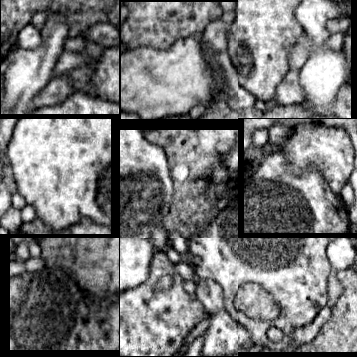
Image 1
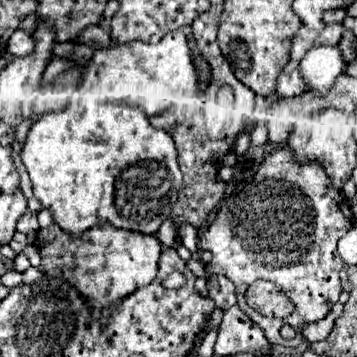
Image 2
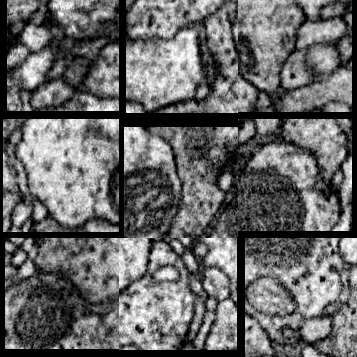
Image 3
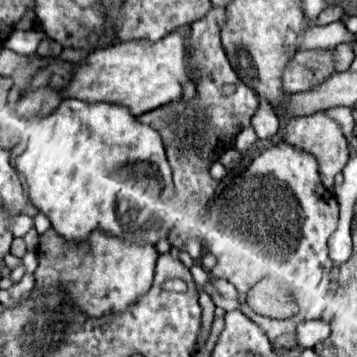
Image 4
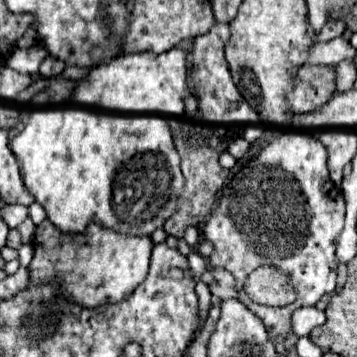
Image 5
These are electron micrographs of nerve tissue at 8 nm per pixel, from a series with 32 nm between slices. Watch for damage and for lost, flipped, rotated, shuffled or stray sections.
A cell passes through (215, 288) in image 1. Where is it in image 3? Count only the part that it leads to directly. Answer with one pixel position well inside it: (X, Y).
(216, 285)

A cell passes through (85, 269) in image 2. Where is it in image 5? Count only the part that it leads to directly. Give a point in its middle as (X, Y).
(97, 268)

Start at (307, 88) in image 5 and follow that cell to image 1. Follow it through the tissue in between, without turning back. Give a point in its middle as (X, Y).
(287, 94)

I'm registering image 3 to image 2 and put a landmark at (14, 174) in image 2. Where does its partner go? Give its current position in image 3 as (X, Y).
(10, 166)

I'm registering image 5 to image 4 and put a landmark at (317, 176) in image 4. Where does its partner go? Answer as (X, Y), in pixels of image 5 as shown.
(325, 168)

